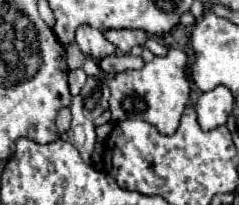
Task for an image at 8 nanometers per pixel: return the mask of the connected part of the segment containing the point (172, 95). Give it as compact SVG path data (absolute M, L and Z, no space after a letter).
M169 49L167 57L155 57L143 69L123 71L107 79L111 89L111 115L113 121L141 119L155 125L163 135L171 135L179 127L181 113L185 111L191 95L191 83L187 77L187 55L181 49Z

